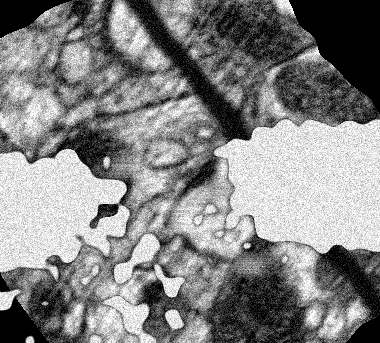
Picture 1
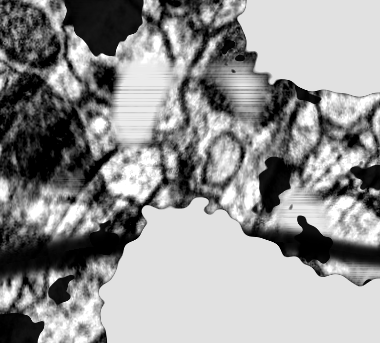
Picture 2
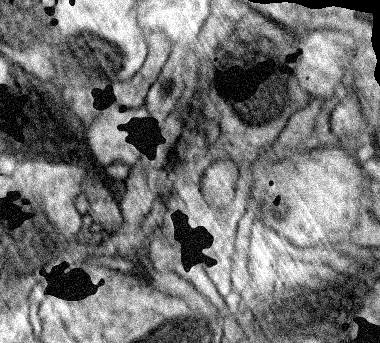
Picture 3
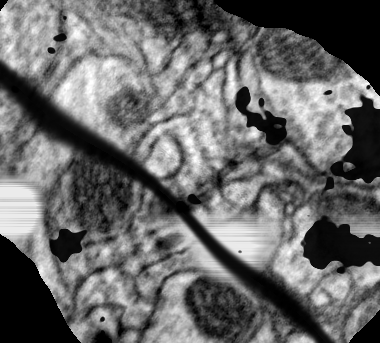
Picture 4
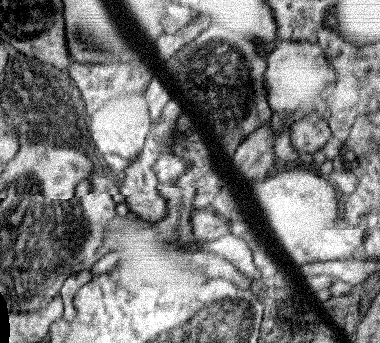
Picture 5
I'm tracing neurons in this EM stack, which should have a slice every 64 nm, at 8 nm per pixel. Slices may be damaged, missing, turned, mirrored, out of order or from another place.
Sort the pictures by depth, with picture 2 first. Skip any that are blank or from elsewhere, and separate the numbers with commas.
2, 1, 5, 3, 4

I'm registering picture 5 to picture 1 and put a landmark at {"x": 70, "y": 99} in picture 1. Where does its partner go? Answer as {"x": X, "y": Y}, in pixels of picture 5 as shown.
{"x": 282, "y": 116}

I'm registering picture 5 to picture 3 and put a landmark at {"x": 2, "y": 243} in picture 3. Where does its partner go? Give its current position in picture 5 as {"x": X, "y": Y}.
{"x": 33, "y": 234}

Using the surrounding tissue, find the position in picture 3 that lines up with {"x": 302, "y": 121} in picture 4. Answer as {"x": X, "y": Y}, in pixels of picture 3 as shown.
{"x": 130, "y": 295}

